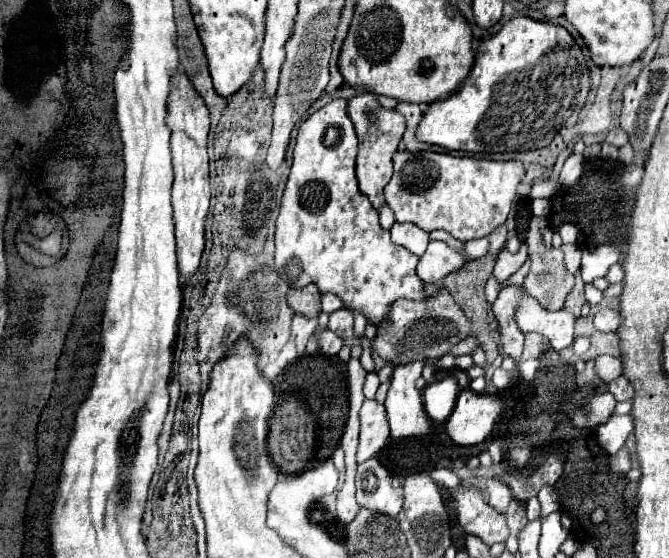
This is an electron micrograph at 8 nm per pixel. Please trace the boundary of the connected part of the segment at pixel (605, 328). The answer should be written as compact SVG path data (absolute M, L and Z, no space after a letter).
M605 308L605 310L599 310L593 318L593 326L601 332L615 332L619 328L619 312L617 310L611 310L611 308Z

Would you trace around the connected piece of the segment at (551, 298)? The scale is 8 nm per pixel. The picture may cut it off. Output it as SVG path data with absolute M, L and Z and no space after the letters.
M531 218L525 242L531 256L531 272L523 284L525 290L545 310L561 310L565 298L573 288L573 274L569 274L563 264L563 252L559 248L543 246L537 218Z

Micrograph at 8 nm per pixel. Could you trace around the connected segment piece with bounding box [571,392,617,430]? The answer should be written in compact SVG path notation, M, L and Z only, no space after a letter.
M601 392L591 398L591 402L585 403L582 407L587 414L581 411L581 408L571 417L571 421L577 428L587 428L593 430L595 426L603 424L609 420L611 410L615 408L615 398L609 392Z

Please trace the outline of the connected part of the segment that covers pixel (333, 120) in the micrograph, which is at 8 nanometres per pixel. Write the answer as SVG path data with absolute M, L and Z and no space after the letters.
M337 98L333 102L329 102L327 106L323 106L321 110L313 112L299 128L299 136L297 136L297 144L295 144L295 150L293 150L293 166L291 166L291 174L289 174L289 180L287 180L287 186L285 186L285 194L283 194L283 202L281 202L281 210L279 210L279 216L277 216L277 232L275 232L275 264L277 264L277 270L281 274L281 278L289 284L289 288L305 288L307 284L315 284L319 288L321 294L325 292L331 292L331 294L337 294L347 308L351 310L361 310L373 324L379 324L389 306L399 300L399 298L423 298L423 284L421 280L417 278L417 262L419 262L419 256L415 256L413 252L409 252L407 248L403 246L397 246L391 242L391 234L389 230L383 230L381 224L379 224L379 214L373 210L371 202L359 192L357 188L357 178L355 178L355 158L357 158L357 136L355 136L355 128L349 120L349 114L347 114L347 100L343 98Z

